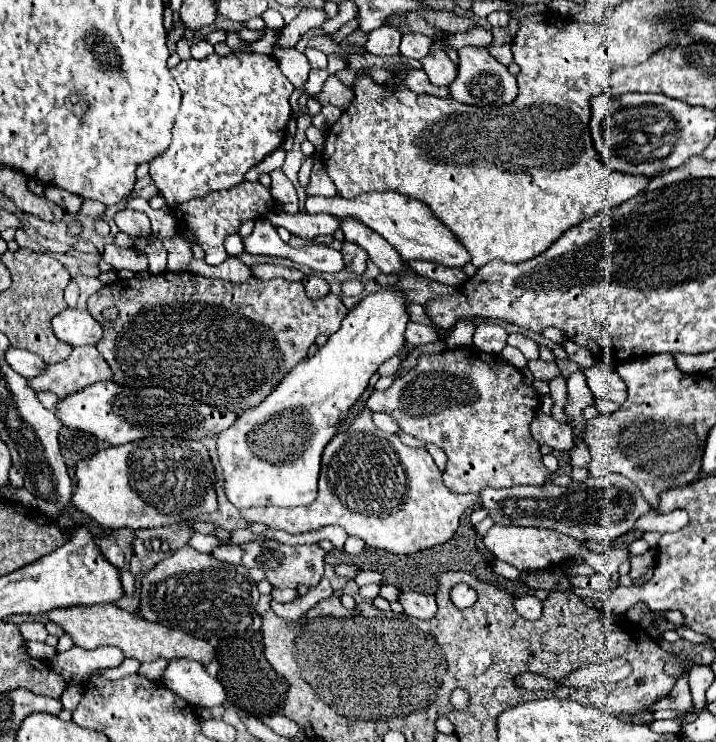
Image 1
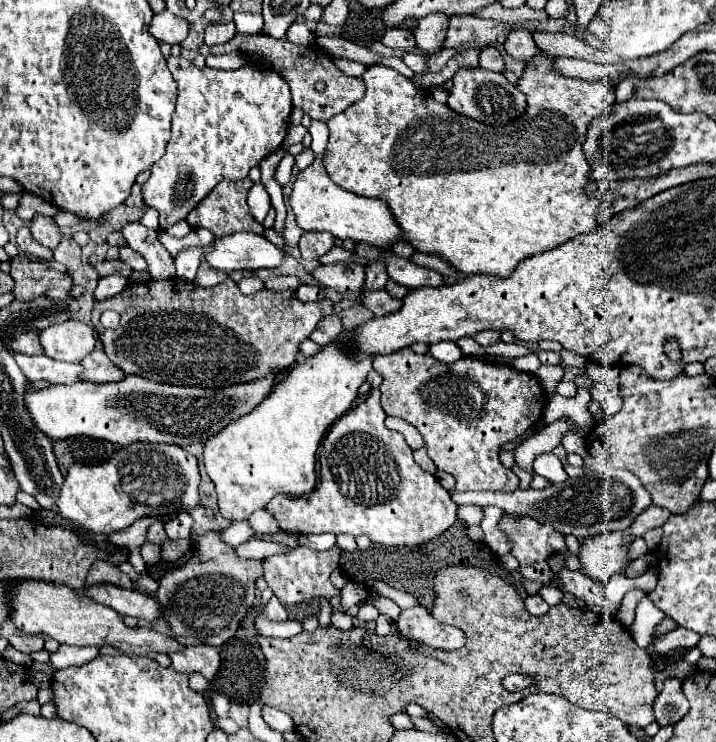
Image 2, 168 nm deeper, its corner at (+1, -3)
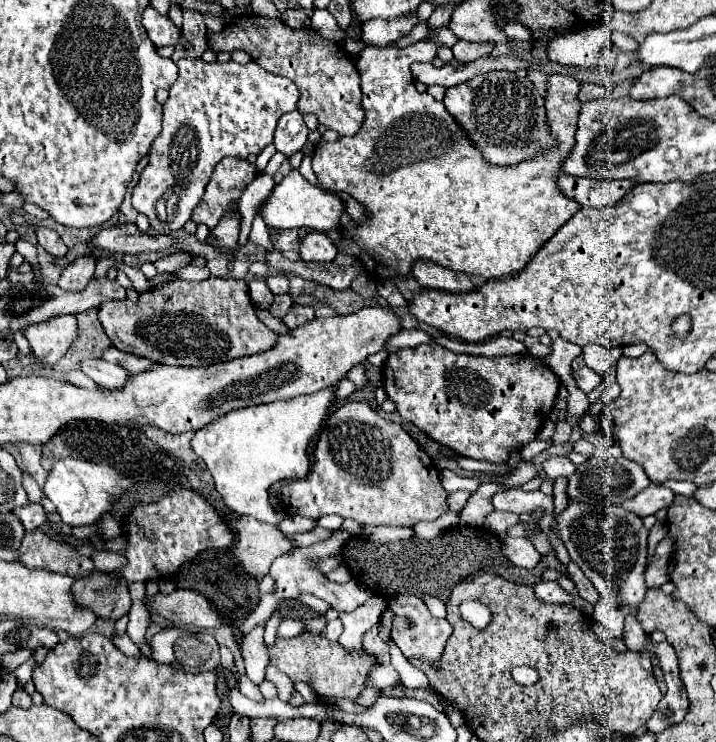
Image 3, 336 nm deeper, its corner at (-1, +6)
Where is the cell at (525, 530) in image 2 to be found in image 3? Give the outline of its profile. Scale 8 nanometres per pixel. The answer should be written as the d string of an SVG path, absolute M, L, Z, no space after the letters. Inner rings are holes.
M506 537L504 539L504 547L502 553L516 565L516 567L524 567L528 571L532 571L538 563L540 563L540 553L534 549L534 545L530 543L530 539L514 539L514 537Z

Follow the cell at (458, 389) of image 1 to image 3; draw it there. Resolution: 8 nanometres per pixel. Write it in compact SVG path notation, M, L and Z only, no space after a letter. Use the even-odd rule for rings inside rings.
M422 343L418 347L390 353L382 377L388 399L396 403L396 409L404 419L426 431L442 447L448 447L458 455L490 463L508 461L512 451L536 439L536 433L544 427L556 405L560 389L558 375L554 375L542 359L536 359L530 353L508 357L472 357L448 351L438 343Z

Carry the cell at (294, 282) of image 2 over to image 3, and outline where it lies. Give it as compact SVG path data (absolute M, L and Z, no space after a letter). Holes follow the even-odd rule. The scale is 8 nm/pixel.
M284 273L268 277L268 279L266 279L266 283L268 283L268 287L270 287L270 291L272 291L274 295L282 295L282 293L288 293L288 277L286 277Z

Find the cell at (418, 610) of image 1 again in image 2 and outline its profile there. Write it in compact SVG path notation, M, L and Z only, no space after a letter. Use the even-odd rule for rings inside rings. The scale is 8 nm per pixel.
M424 606L402 610L398 618L398 630L404 638L418 640L440 650L458 650L465 644L465 634L462 630L440 624Z

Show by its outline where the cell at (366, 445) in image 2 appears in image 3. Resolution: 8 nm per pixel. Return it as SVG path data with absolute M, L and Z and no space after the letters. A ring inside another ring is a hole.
M358 401L358 403L346 403L342 405L340 409L334 411L334 415L328 417L324 429L320 431L320 437L316 441L316 447L314 447L314 461L312 461L312 467L310 467L310 473L308 477L304 479L296 479L296 481L290 481L282 487L282 507L288 515L304 515L304 517L310 517L310 519L320 519L324 515L332 515L332 513L338 513L342 517L350 517L358 523L368 523L368 525L416 525L420 521L434 521L438 519L442 513L446 513L446 491L444 487L440 485L440 473L438 469L434 469L430 457L418 447L418 443L402 429L402 425L390 421L390 419L384 419L382 415L378 415L368 403L364 401Z

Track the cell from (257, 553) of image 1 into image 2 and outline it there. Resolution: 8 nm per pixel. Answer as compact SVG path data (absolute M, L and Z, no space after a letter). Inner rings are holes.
M296 546L284 554L274 554L262 560L264 578L268 586L272 586L272 592L282 600L282 604L298 604L310 598L332 598L340 594L338 588L334 588L330 582L332 570L338 568L338 558L340 558L338 546L326 552L318 552L306 546Z

